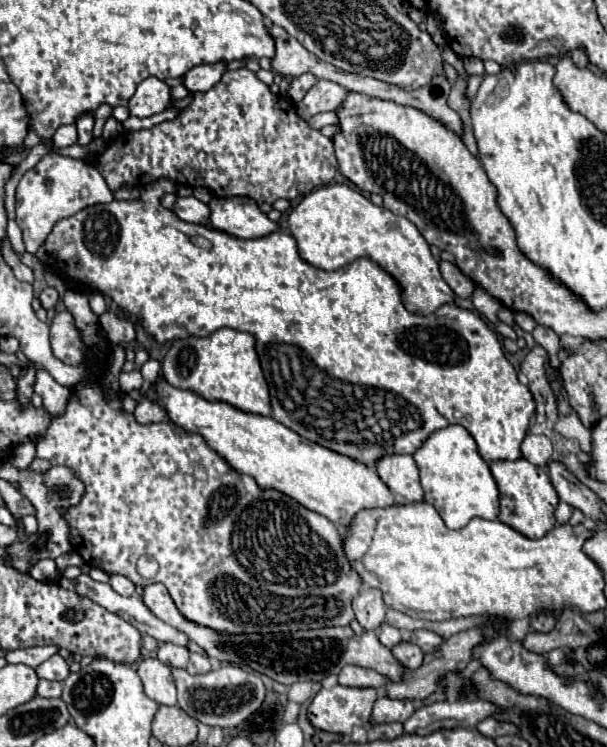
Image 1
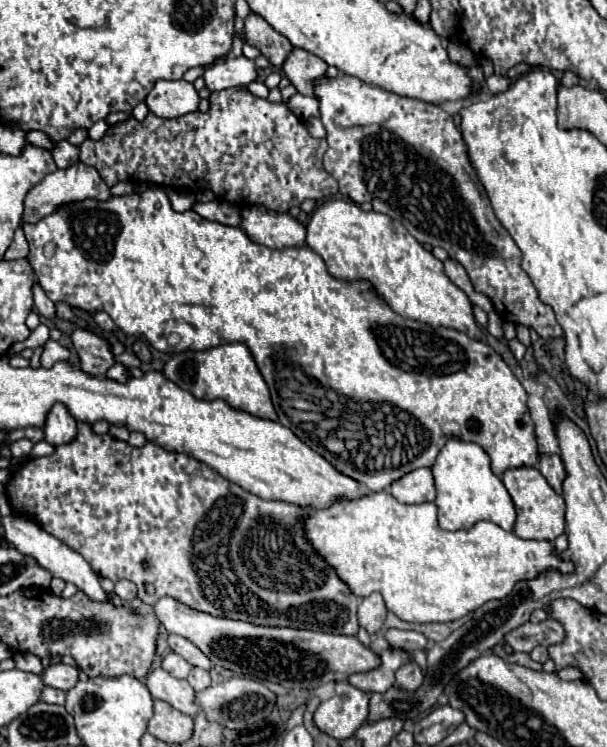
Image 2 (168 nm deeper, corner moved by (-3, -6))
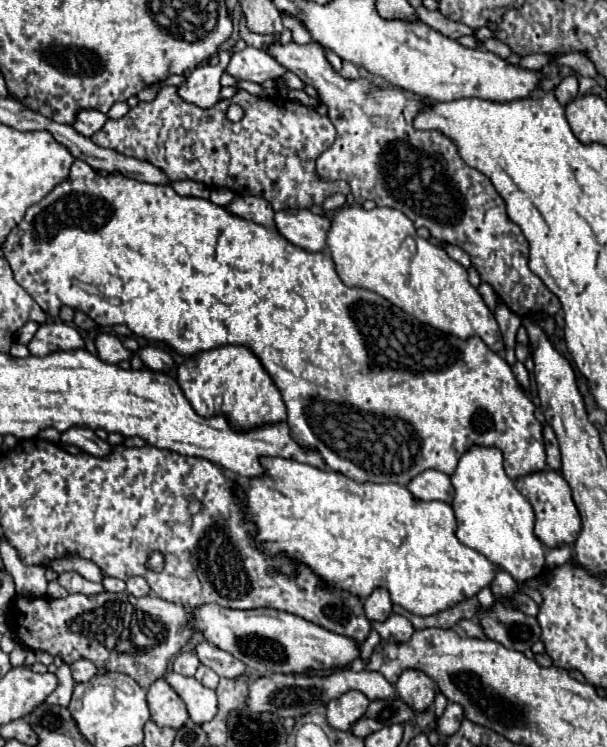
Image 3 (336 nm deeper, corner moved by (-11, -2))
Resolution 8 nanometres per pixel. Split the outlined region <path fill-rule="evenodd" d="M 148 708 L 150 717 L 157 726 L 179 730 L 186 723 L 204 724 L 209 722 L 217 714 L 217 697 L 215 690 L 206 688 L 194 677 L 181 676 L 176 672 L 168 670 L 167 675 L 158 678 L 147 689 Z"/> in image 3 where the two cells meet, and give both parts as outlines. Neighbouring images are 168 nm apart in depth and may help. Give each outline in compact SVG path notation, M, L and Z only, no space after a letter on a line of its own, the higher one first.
M168 670L165 675L166 682L184 701L191 722L204 724L209 722L217 714L217 697L215 690L206 688L194 677L181 676Z
M165 677L158 678L147 689L150 717L157 726L179 730L191 722L187 708L180 696L166 682Z

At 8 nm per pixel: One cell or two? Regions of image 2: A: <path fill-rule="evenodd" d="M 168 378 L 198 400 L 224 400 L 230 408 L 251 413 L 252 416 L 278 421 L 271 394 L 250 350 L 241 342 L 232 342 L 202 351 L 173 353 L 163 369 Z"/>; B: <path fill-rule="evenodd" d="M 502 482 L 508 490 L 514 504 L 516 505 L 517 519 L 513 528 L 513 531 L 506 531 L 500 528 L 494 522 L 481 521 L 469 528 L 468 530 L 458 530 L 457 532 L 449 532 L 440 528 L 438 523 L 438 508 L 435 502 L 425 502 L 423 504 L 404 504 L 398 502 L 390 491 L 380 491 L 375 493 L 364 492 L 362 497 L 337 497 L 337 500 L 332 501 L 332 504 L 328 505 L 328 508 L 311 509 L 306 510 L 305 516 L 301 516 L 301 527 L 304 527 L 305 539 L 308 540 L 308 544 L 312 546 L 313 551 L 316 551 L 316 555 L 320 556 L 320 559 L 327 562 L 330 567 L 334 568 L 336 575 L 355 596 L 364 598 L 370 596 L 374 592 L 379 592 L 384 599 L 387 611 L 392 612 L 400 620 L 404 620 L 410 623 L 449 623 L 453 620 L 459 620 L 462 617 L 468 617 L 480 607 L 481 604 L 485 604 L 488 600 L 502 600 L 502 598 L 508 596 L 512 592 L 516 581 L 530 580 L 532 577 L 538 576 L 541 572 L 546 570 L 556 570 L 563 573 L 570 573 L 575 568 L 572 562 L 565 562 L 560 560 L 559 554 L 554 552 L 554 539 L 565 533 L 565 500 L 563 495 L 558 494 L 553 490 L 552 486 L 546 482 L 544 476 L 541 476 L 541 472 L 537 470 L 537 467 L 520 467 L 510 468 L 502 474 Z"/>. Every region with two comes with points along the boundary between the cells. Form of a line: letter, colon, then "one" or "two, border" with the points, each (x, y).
A: one
B: two, border (513, 530), (517, 535), (526, 539), (552, 542)

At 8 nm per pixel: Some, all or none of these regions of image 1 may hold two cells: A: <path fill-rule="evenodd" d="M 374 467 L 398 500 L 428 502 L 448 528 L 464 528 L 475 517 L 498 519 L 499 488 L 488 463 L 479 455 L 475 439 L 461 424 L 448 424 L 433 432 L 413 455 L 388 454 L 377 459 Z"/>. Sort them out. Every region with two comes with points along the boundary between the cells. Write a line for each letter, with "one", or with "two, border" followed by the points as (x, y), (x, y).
A: two, border (412, 455), (418, 471), (424, 500)

